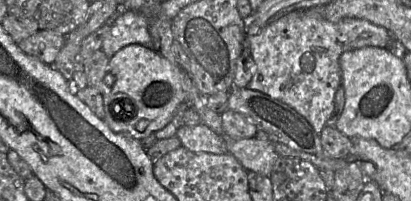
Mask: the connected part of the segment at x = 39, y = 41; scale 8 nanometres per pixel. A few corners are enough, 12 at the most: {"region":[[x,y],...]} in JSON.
{"region":[[39,30],[17,45],[26,55],[52,65],[65,36]]}

